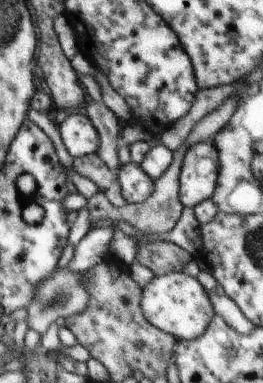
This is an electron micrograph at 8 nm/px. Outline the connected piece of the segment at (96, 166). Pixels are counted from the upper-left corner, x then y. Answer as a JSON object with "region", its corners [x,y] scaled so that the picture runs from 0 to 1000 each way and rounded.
{"region":[[[369,399],[281,413],[278,441],[380,491],[426,538],[449,543],[487,533],[468,525],[445,446],[418,444]]]}

